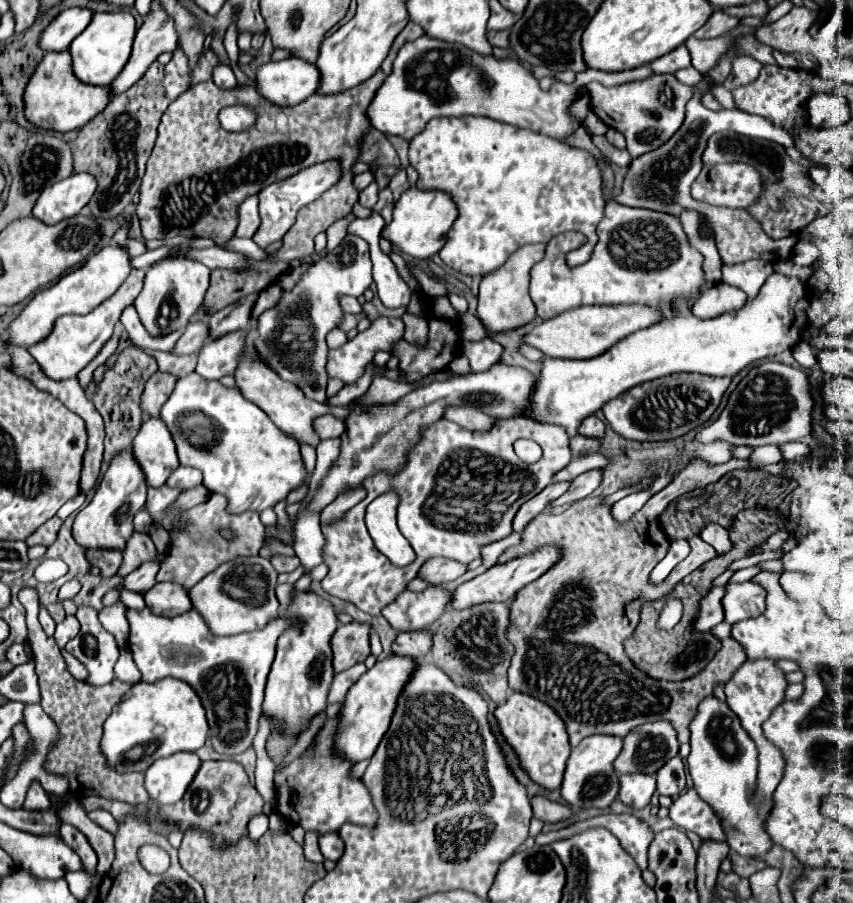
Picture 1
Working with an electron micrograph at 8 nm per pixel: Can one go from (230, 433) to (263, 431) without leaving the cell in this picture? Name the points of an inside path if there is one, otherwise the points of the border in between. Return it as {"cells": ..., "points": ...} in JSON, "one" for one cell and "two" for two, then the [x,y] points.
{"cells":"one","points":[[262,437]]}

